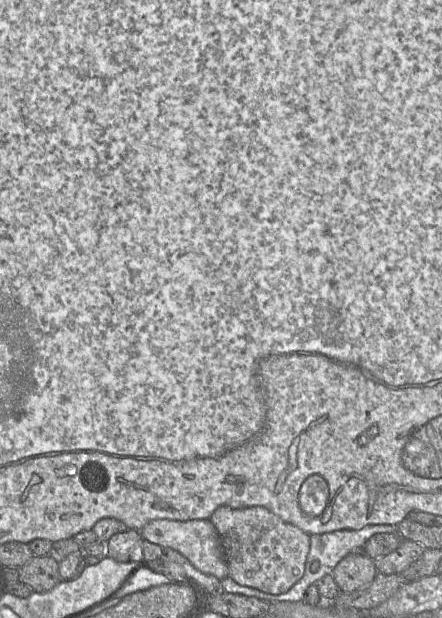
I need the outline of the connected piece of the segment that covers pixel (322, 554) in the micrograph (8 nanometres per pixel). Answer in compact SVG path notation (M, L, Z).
M388 524L379 525L367 525L359 530L342 529L328 533L322 534L312 534L310 536L310 548L305 564L305 572L303 577L294 584L287 592L273 595L265 593L258 589L242 586L235 582L229 576L221 580L222 588L225 592L242 594L250 597L257 597L259 599L267 600L270 602L288 601L288 602L298 602L302 601L306 589L315 584L319 579L325 575L331 575L335 566L347 555L353 552L362 551L363 546L367 540L378 533L393 532L396 526Z

